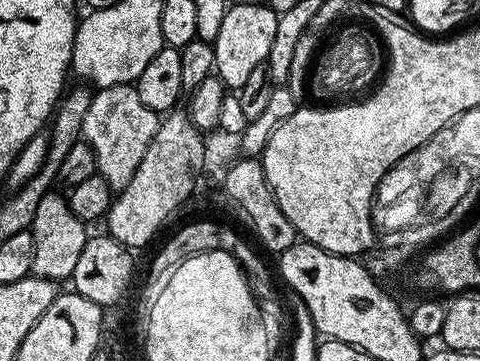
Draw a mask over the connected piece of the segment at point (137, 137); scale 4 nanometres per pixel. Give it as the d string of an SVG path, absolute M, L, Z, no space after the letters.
M124 83L102 87L94 94L91 109L87 109L87 117L83 117L81 133L95 153L97 174L108 181L114 192L123 190L131 177L135 177L135 169L139 169L139 161L143 161L143 153L147 153L155 137L158 122L158 112L143 105L136 86Z

